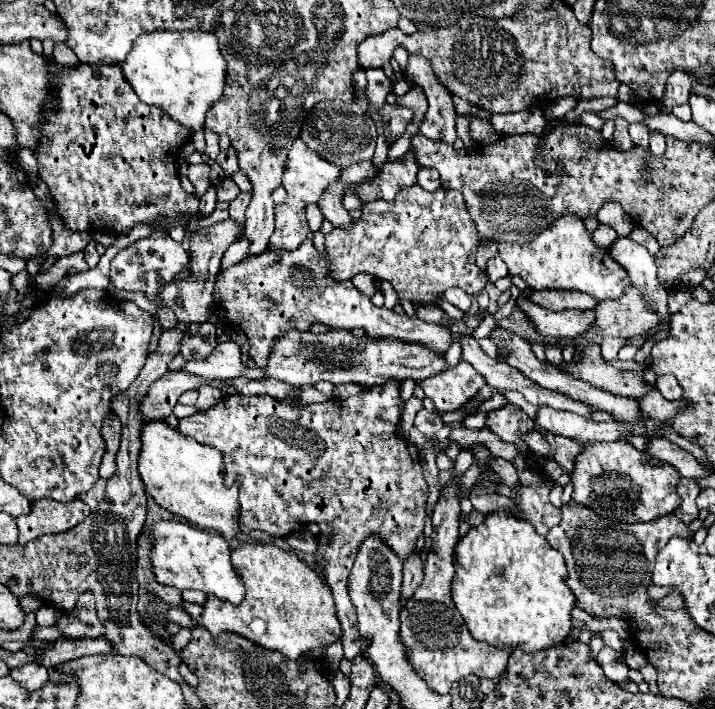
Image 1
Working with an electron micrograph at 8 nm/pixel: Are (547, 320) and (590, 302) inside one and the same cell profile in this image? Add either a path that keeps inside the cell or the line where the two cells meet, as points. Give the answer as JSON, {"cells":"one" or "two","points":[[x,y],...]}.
{"cells":"two","points":[[528,292],[527,296],[534,303],[540,304],[544,309],[549,309],[550,311],[594,310]]}

